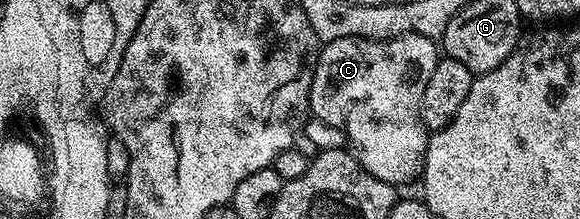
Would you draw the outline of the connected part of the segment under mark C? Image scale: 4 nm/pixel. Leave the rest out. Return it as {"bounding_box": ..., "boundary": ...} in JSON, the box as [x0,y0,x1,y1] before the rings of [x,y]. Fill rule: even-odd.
{"bounding_box":[310,32,439,186],"boundary":[[[414,32],[396,36],[394,40],[330,40],[320,49],[313,71],[310,113],[333,128],[345,128],[346,138],[353,143],[353,155],[375,178],[394,186],[409,184],[416,176],[418,179],[422,175],[425,166],[429,136],[425,123],[421,121],[421,103],[423,90],[427,90],[427,82],[438,59],[439,48],[435,41]]]}

